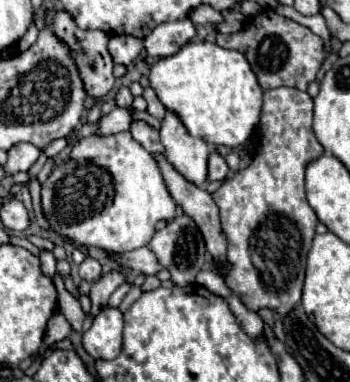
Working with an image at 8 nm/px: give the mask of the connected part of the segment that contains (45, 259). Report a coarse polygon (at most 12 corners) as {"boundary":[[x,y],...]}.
{"boundary":[[40,251],[42,273],[54,277],[56,273],[56,257],[52,251]]}

